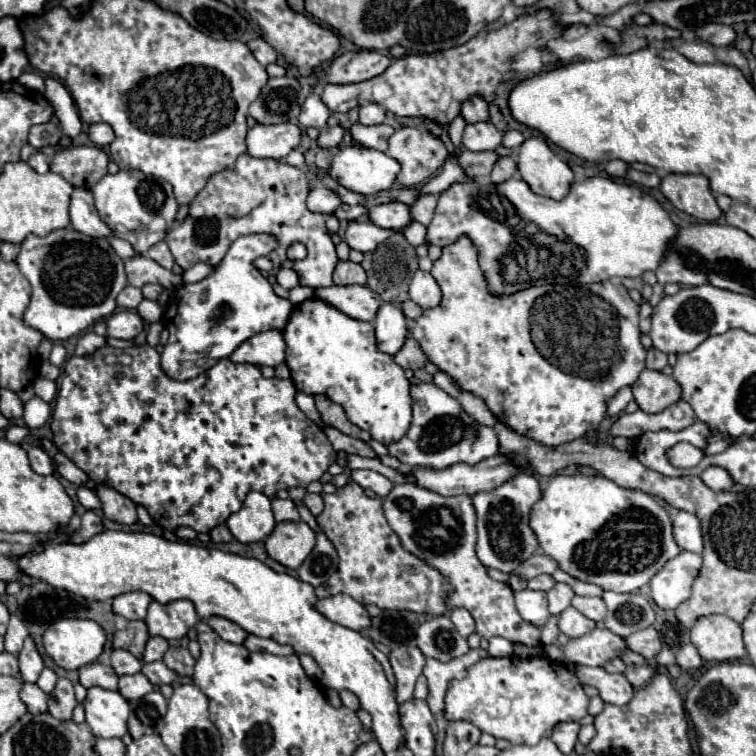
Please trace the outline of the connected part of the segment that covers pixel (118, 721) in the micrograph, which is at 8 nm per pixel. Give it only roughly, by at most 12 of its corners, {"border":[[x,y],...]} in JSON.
{"border":[[88,688],[94,736],[122,738],[130,706],[116,690]]}

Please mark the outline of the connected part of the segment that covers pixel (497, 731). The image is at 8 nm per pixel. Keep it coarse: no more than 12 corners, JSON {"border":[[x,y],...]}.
{"border":[[484,658],[446,718],[534,746],[590,698],[548,658]]}

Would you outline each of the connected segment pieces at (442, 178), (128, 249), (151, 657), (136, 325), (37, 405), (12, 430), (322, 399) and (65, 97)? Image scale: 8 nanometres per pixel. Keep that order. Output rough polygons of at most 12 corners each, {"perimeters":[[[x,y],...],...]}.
{"perimeters":[[[454,158],[420,192],[438,196],[456,182],[470,182]],[[116,236],[106,238],[120,258],[134,256],[126,240]],[[152,636],[146,642],[142,662],[162,660],[168,650],[164,638]],[[134,310],[108,318],[108,336],[132,340],[144,330]],[[32,398],[24,404],[28,428],[42,428],[50,418],[50,406]],[[10,426],[6,440],[22,444],[30,434],[26,426]],[[314,396],[326,426],[370,442],[372,436],[346,418],[342,406]],[[46,78],[44,96],[52,102],[62,132],[76,138],[82,130],[70,92]]]}

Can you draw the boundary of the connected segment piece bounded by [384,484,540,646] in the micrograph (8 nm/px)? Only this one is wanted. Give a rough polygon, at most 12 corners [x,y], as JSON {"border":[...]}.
{"border":[[396,484],[384,516],[450,582],[480,638],[540,644],[476,558],[470,496]]}

